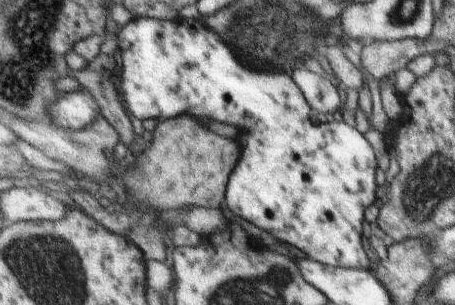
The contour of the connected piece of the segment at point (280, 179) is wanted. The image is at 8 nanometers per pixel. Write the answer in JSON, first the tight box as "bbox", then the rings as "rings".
{"bbox":[113,17,377,269],"rings":[[[146,17],[133,19],[122,31],[119,48],[122,51],[123,65],[113,71],[113,81],[117,85],[119,97],[123,99],[127,111],[134,117],[142,121],[153,117],[157,121],[163,122],[165,118],[177,118],[179,115],[185,115],[185,113],[193,111],[198,115],[199,119],[213,119],[233,125],[240,130],[237,138],[239,138],[239,143],[243,145],[243,155],[240,163],[237,165],[236,171],[232,174],[232,179],[228,187],[226,202],[230,209],[233,209],[241,218],[272,234],[275,238],[305,252],[310,259],[316,260],[318,263],[323,263],[330,267],[370,269],[369,257],[367,257],[365,247],[363,247],[363,237],[361,237],[363,227],[361,225],[363,225],[363,213],[365,213],[365,209],[369,205],[374,205],[375,199],[377,199],[375,197],[375,189],[377,189],[377,183],[375,183],[377,157],[375,157],[371,145],[365,141],[365,137],[355,127],[339,121],[325,123],[325,125],[313,125],[309,121],[309,111],[311,111],[309,101],[307,101],[307,97],[305,97],[305,93],[301,90],[301,87],[297,85],[297,81],[293,79],[291,72],[257,70],[249,67],[249,64],[245,64],[240,59],[236,49],[223,39],[223,35],[219,35],[219,33],[211,31],[207,27],[206,21],[202,17],[185,21],[182,19],[178,21],[165,21],[163,19]]]}

